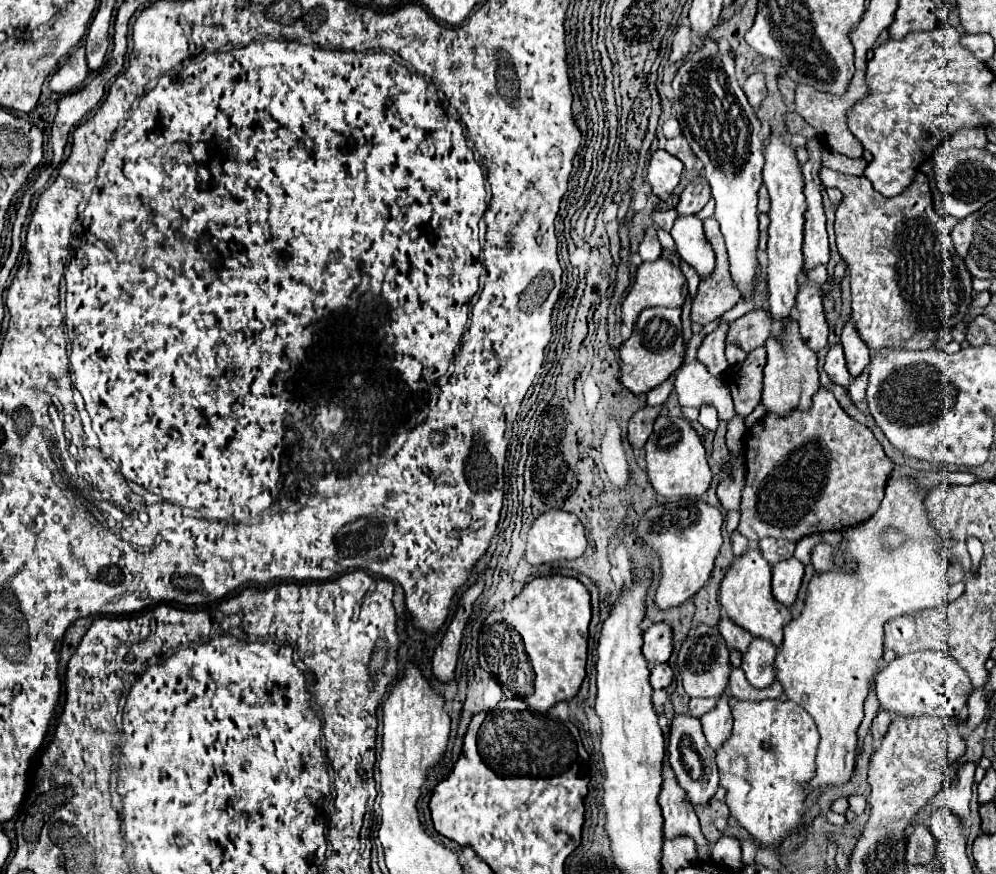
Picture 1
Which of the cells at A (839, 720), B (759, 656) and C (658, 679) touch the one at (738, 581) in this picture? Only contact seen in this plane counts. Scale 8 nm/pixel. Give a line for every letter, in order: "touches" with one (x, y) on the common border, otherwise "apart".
A: touches (783, 633)
B: touches (767, 640)
C: apart

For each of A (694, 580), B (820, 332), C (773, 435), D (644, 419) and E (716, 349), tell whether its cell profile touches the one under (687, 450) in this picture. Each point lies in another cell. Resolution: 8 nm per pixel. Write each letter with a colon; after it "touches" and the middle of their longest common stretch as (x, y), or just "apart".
A: touches (682, 497)
B: apart
C: apart
D: touches (650, 433)
E: apart

